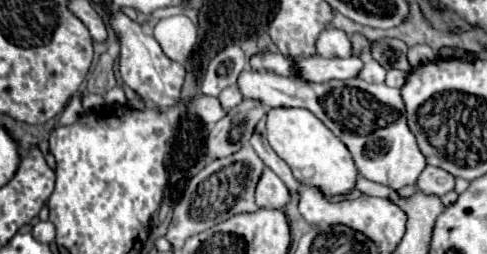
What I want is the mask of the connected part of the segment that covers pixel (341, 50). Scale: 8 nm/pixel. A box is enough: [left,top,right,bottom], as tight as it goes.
[317,28,351,58]

